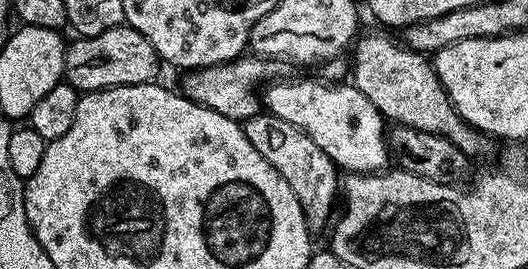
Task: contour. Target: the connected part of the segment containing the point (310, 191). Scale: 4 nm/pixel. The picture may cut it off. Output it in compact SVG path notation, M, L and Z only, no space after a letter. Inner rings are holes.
M257 113L243 120L242 126L250 145L254 145L254 149L258 149L258 153L262 153L278 173L282 173L286 185L294 189L294 197L298 197L302 205L309 228L316 233L324 226L325 230L333 218L332 210L335 207L337 210L338 196L342 191L342 175L336 163L330 161L330 157L326 157L326 153L322 153L322 149L318 149L302 129L298 129L298 125L290 125L290 121L282 121L282 117Z

